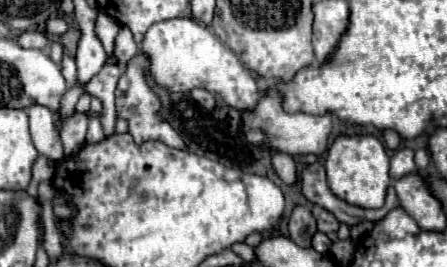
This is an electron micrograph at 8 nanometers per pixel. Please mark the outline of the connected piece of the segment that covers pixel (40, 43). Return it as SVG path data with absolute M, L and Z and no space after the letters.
M24 32L18 36L18 46L20 48L40 48L44 50L48 46L48 36L42 32Z

